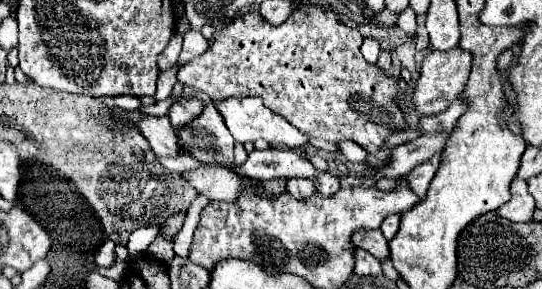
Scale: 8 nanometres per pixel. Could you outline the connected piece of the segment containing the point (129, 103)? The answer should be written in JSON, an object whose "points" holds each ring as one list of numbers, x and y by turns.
{"points":[[111,96,111,98,97,98,97,100,109,108,121,108,121,110,137,110,141,106,139,98,133,96]]}

